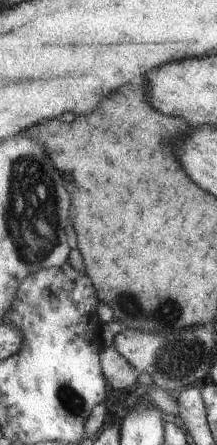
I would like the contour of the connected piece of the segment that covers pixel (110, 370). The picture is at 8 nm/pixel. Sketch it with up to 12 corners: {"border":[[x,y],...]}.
{"border":[[114,346],[103,347],[107,384],[137,390],[139,371]]}

